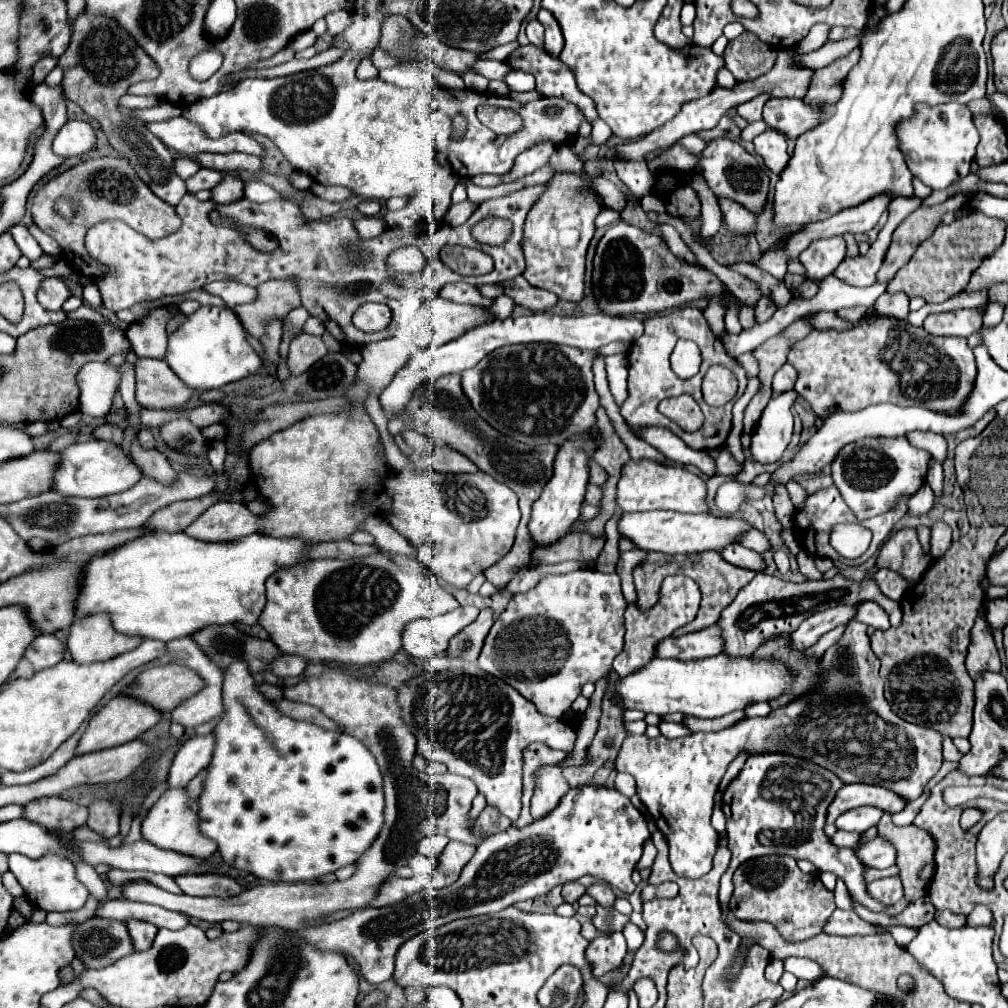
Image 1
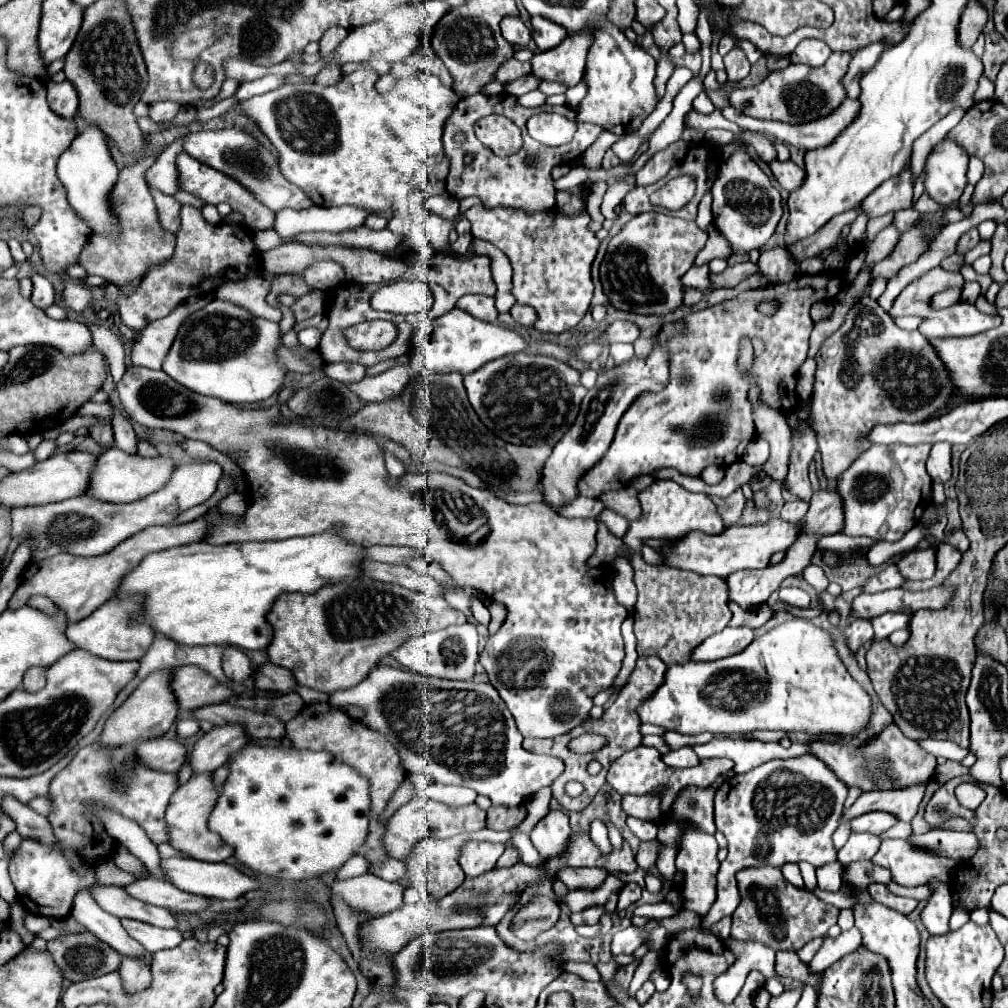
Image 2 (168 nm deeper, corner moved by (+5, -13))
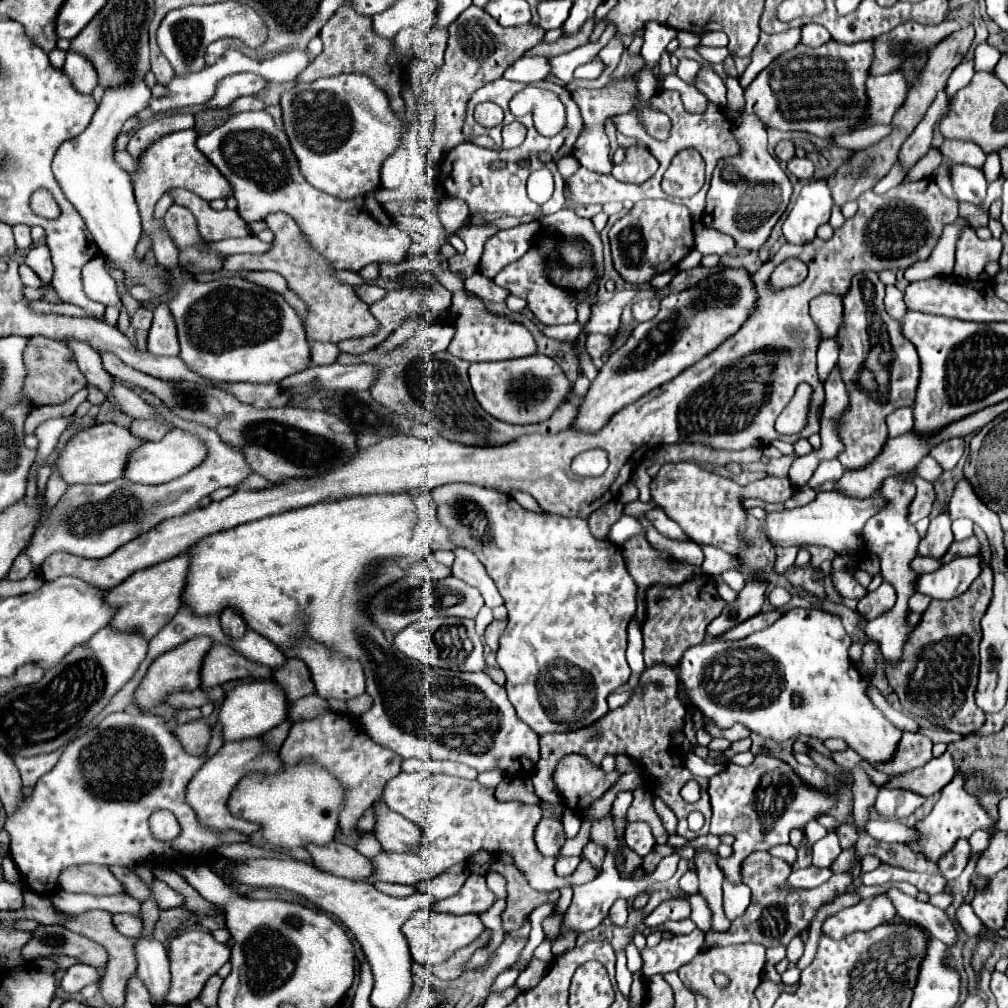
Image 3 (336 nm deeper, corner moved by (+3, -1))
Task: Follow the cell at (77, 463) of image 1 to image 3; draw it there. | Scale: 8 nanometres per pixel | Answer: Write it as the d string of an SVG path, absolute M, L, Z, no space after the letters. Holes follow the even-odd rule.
M172 429L166 433L164 439L156 441L156 443L144 443L140 449L136 449L128 461L128 467L124 471L124 477L132 483L144 483L144 485L158 485L158 483L166 483L172 479L178 479L182 475L186 475L190 469L198 467L204 459L206 459L206 443L196 437L190 431L182 431L182 429Z

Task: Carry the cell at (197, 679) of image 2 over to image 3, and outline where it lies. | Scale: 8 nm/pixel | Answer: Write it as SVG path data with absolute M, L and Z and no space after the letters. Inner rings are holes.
M214 645L202 667L202 687L216 687L234 679L272 679L274 669L246 659L230 645Z

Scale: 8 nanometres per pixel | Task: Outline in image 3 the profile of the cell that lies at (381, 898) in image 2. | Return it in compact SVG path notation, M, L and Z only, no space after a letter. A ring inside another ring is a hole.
M336 839L326 845L306 845L306 851L312 855L312 861L318 869L344 879L362 879L372 875L372 861L360 855L354 847L348 847Z

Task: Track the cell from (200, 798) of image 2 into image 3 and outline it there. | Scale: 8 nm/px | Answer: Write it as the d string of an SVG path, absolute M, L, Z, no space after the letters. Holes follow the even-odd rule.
M246 737L246 741L230 741L230 745L224 745L192 777L192 781L188 783L188 789L186 789L186 801L190 803L190 807L194 807L202 825L206 825L210 829L218 829L218 831L234 829L234 831L240 831L244 835L252 835L254 831L260 829L258 823L244 821L242 817L236 817L228 811L230 793L234 791L238 781L246 775L252 775L256 771L270 775L270 773L278 773L280 769L282 769L282 761L278 757L278 751L272 751L268 747L268 743L262 741L262 737Z

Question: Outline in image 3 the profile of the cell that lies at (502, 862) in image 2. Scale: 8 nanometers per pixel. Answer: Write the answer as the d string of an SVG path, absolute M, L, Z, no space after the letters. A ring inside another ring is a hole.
M488 873L486 875L486 883L488 883L488 889L496 895L496 899L504 899L506 897L506 881L502 877L498 877L496 873Z

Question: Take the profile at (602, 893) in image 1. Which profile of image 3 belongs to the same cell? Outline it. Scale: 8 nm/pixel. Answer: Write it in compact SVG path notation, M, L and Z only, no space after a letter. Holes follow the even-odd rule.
M542 817L540 823L536 825L534 841L536 841L536 847L538 847L538 851L540 851L542 855L546 855L546 857L558 855L560 847L562 847L564 841L566 841L562 823L556 821L556 819L552 819L552 817Z

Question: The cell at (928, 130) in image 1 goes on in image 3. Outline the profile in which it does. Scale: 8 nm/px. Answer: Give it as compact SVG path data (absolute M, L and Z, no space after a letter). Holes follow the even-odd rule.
M952 165L950 179L958 201L966 201L974 205L980 205L984 201L988 181L980 169L970 165Z

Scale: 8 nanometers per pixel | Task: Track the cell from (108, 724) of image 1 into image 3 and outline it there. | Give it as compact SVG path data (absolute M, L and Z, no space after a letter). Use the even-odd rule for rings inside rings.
M196 637L190 641L184 641L178 649L166 651L160 655L148 669L146 677L142 679L140 687L136 689L136 701L140 709L150 709L154 705L160 705L172 691L192 691L200 687L200 671L202 671L202 661L214 641L210 637Z

